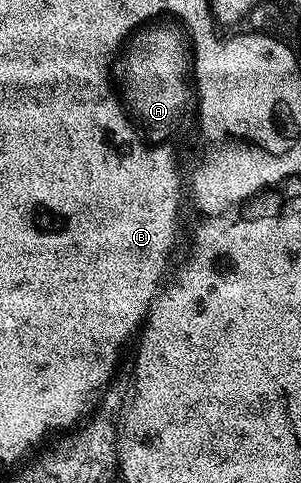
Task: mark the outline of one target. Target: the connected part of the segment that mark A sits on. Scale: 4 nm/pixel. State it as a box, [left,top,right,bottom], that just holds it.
[109,16,205,162]

